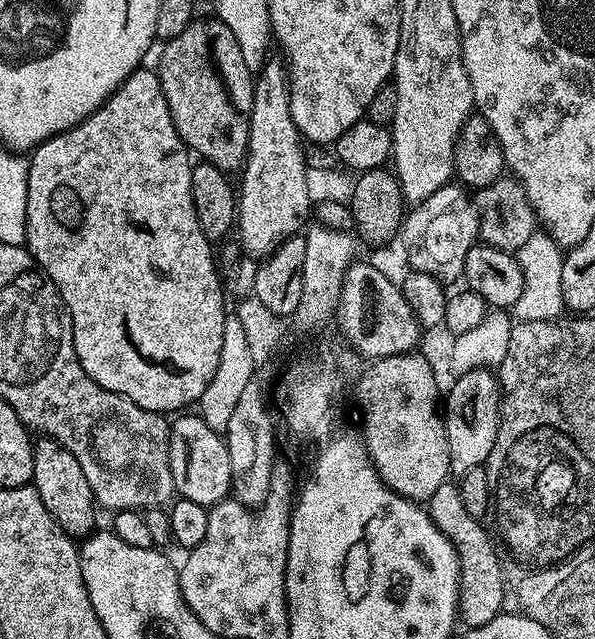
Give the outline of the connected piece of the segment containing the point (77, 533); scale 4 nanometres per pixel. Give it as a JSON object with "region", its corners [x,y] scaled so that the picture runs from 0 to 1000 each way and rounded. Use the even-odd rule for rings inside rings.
{"region":[[[66,682],[57,687],[55,759],[62,776],[69,776],[69,789],[82,795],[82,808],[96,814],[96,820],[121,844],[138,845],[161,828],[160,798],[163,787],[160,772],[143,751],[143,739],[136,739],[136,726],[116,701],[109,701],[94,685]]]}

